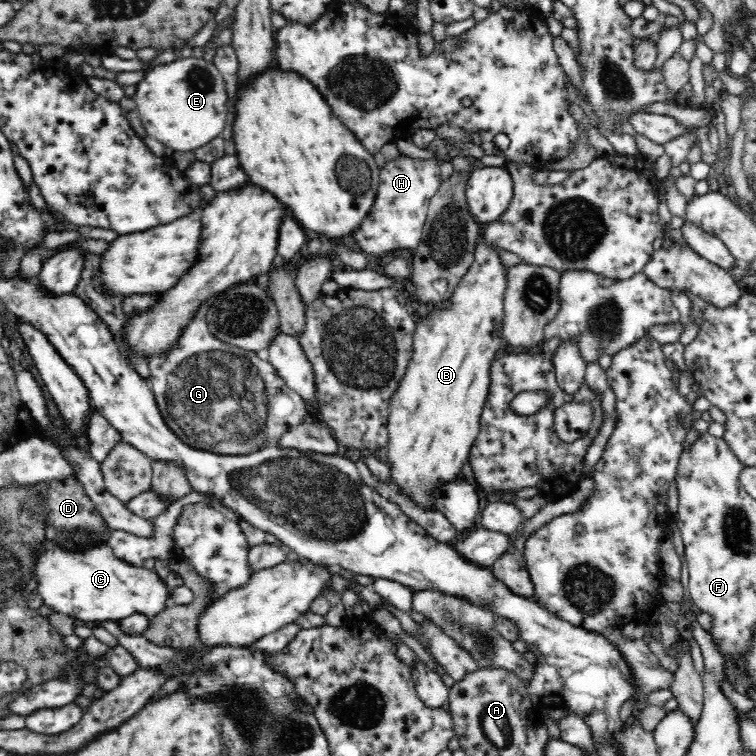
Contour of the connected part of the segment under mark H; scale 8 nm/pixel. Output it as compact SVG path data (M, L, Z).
M399 156L386 164L379 174L378 191L370 213L352 233L348 234L362 253L384 257L399 249L413 250L421 242L422 230L429 212L429 202L442 186L442 170L438 160L416 160Z

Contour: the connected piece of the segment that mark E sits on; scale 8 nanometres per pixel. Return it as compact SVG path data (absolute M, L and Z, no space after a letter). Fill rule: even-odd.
M186 57L155 66L136 85L133 99L147 134L174 151L200 148L226 128L226 85L214 63L204 58Z

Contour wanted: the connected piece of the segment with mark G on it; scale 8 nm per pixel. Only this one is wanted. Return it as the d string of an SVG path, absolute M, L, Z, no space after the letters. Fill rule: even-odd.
M208 300L198 304L195 316L182 330L176 344L166 352L158 352L146 358L150 373L148 382L158 410L174 435L198 450L223 455L246 455L267 446L277 446L285 432L314 419L313 415L306 410L304 399L286 385L269 360L262 360L255 352L218 340L207 322L208 310Z

